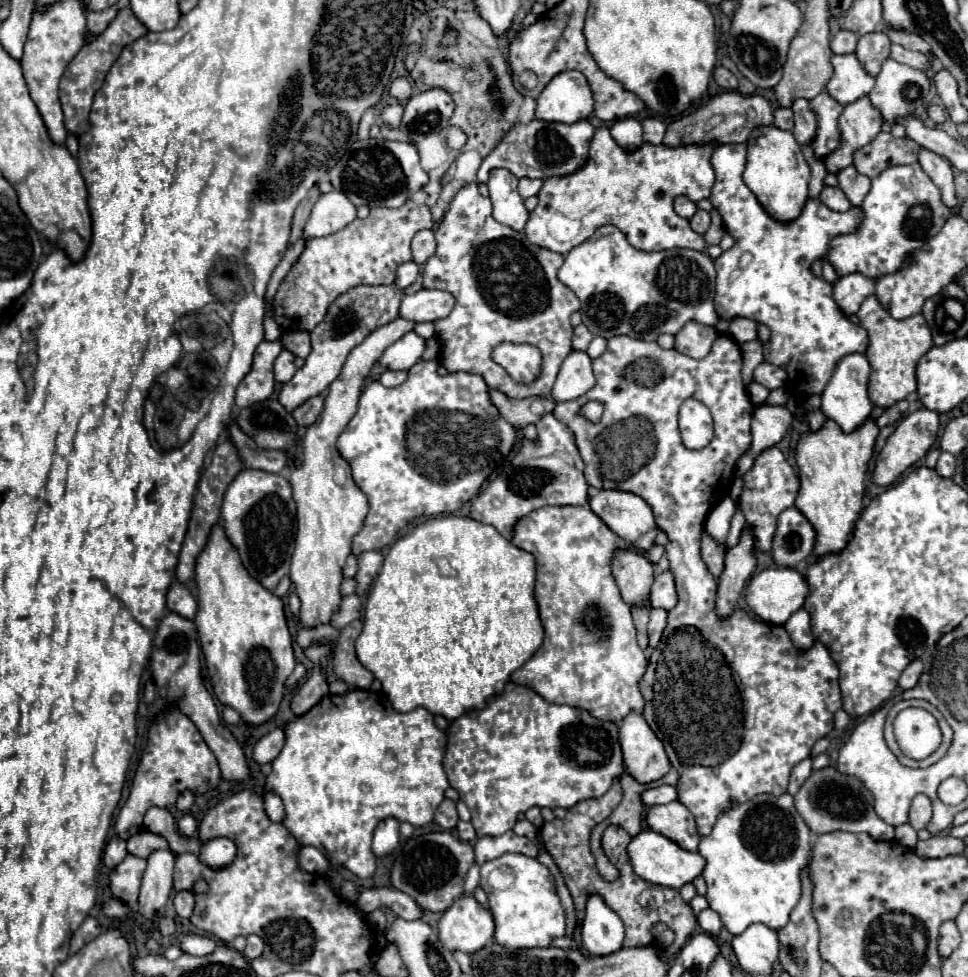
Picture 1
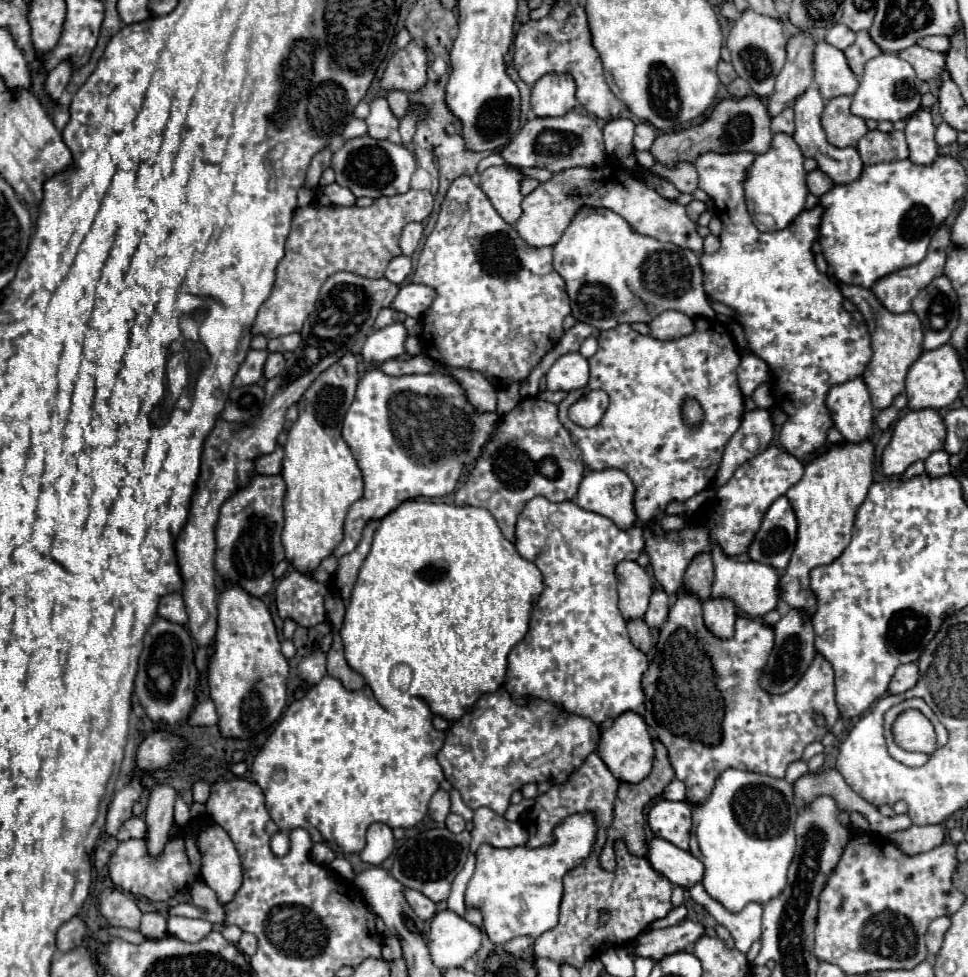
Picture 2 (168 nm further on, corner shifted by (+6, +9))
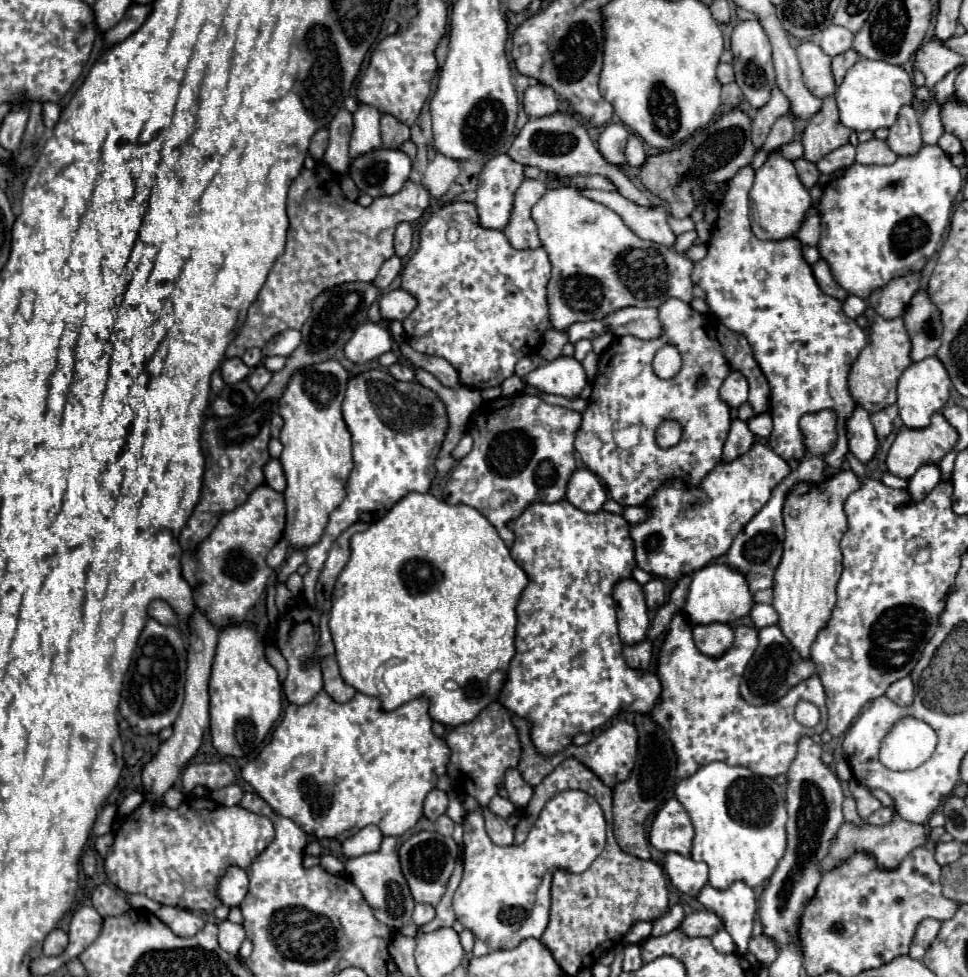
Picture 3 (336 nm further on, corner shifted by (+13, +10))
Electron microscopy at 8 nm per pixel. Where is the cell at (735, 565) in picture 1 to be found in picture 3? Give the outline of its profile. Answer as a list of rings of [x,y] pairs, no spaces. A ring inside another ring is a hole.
[[[723,622],[693,626],[693,638],[699,650],[707,656],[721,656],[733,644],[733,628]]]

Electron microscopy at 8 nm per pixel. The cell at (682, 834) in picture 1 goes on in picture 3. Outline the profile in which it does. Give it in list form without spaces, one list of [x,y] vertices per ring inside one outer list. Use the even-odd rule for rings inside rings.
[[[675,798],[667,800],[653,818],[649,842],[659,852],[677,852],[681,856],[689,856],[691,840],[693,826],[685,808]]]

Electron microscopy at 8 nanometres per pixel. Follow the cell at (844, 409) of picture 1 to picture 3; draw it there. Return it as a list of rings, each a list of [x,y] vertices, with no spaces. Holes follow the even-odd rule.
[[[857,404],[853,414],[845,422],[845,430],[847,430],[847,440],[849,440],[849,450],[863,464],[869,462],[877,450],[877,436],[869,420],[869,412]]]

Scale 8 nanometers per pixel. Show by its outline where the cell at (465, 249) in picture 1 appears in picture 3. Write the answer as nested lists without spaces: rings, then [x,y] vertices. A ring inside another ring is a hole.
[[[453,200],[449,204],[445,204],[441,210],[433,212],[431,218],[427,220],[427,224],[421,228],[421,238],[419,238],[419,248],[417,252],[411,256],[411,260],[407,262],[407,266],[401,272],[401,288],[411,292],[417,298],[417,308],[403,320],[403,328],[409,340],[409,346],[417,352],[423,354],[431,354],[431,356],[441,356],[447,362],[451,362],[457,370],[459,370],[459,378],[461,384],[475,388],[475,390],[485,390],[491,386],[501,386],[503,380],[507,380],[513,370],[517,360],[521,360],[523,356],[529,354],[529,350],[533,346],[541,346],[543,342],[543,332],[547,332],[551,328],[549,322],[549,304],[547,304],[547,282],[551,278],[551,264],[547,258],[547,252],[543,248],[535,248],[535,250],[515,250],[509,240],[505,238],[505,234],[501,230],[493,230],[493,228],[483,228],[479,224],[479,214],[477,214],[477,206],[473,202],[465,202],[465,200]],[[449,228],[457,228],[459,230],[459,240],[457,244],[447,242],[445,234]]]

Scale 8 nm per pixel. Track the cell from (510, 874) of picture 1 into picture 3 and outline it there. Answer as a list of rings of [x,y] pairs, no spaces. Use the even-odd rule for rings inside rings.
[[[567,790],[555,794],[539,814],[527,840],[521,846],[495,846],[483,828],[481,814],[467,814],[463,820],[465,854],[463,854],[463,878],[453,898],[453,910],[457,920],[469,928],[479,940],[487,942],[493,950],[515,948],[525,938],[539,938],[549,922],[549,888],[553,872],[569,870],[583,872],[603,852],[605,846],[605,818],[595,798],[581,790]]]

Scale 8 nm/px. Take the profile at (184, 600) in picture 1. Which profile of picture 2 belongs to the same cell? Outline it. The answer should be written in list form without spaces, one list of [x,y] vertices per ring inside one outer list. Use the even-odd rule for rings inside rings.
[[[180,593],[164,595],[160,599],[160,603],[158,603],[158,615],[164,617],[164,619],[170,619],[172,623],[186,625],[188,623],[188,615],[186,615],[186,607],[184,607],[182,595]]]

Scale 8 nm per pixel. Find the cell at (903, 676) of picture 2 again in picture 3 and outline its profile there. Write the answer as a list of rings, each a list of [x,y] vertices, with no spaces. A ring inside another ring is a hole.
[[[909,676],[893,682],[887,692],[885,692],[887,698],[891,698],[893,702],[897,702],[899,706],[909,706],[913,702],[913,682]]]

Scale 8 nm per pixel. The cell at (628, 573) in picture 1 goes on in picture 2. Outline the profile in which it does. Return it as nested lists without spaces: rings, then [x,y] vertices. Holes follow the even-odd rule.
[[[622,561],[616,567],[616,577],[624,619],[642,619],[654,591],[650,575],[636,561]]]

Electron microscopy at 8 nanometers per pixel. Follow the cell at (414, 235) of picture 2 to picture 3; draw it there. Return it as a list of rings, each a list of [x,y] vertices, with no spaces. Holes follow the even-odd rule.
[[[401,222],[395,230],[395,254],[397,256],[407,256],[411,250],[411,240],[413,240],[413,228],[409,222]]]

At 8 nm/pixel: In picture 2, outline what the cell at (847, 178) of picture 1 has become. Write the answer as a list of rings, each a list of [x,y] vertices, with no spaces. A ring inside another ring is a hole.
[[[810,87],[802,97],[796,99],[796,103],[794,103],[794,113],[796,113],[796,133],[794,133],[794,141],[802,149],[802,155],[816,159],[818,169],[822,169],[834,183],[838,183],[838,185],[852,183],[862,173],[862,159],[860,159],[856,147],[838,149],[838,147],[834,147],[834,145],[830,145],[826,141],[824,129],[820,125],[822,109],[824,109],[824,99],[820,97],[820,91],[814,89],[814,87]]]

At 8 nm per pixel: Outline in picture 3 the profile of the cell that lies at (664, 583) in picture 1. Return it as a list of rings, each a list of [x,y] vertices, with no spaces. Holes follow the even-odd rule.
[[[755,442],[753,448],[747,454],[739,456],[737,460],[733,460],[729,464],[725,464],[725,462],[717,464],[715,470],[711,470],[711,474],[707,474],[707,478],[697,488],[687,488],[687,484],[683,480],[667,482],[647,502],[647,506],[651,508],[649,518],[637,526],[631,526],[631,538],[635,542],[637,566],[655,578],[667,578],[667,580],[675,580],[685,574],[693,574],[693,572],[701,570],[711,560],[727,554],[733,538],[767,504],[771,490],[789,474],[791,474],[791,466],[787,464],[787,460],[783,460],[779,454],[775,454],[769,446]]]

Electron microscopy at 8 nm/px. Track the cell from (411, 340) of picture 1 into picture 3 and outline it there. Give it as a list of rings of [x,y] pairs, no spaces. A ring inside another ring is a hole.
[[[365,322],[363,326],[359,326],[359,330],[355,330],[351,342],[347,342],[345,356],[351,362],[365,364],[389,352],[391,346],[393,346],[391,334],[385,326],[379,326],[375,322]]]

